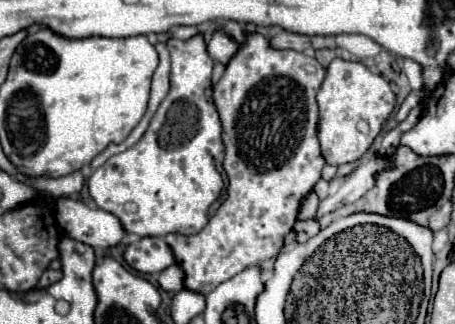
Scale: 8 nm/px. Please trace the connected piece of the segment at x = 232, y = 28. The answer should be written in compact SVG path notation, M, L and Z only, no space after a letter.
M227 21L225 23L225 27L223 27L223 31L227 31L233 39L237 39L239 43L243 43L243 39L245 39L245 31L243 31L243 27L237 23L237 21Z

